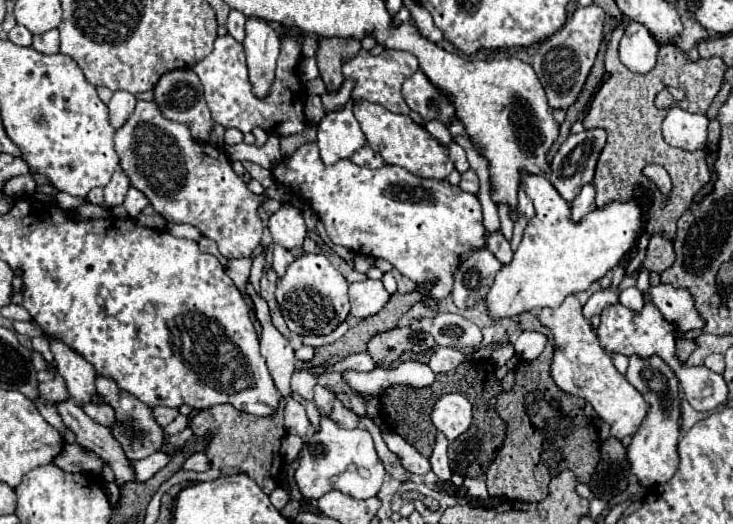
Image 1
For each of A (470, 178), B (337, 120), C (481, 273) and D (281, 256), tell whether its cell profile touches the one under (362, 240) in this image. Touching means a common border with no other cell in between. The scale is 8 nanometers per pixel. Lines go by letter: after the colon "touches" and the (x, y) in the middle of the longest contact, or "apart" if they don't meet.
A: touches (466, 191)
B: touches (322, 160)
C: touches (454, 279)
D: apart

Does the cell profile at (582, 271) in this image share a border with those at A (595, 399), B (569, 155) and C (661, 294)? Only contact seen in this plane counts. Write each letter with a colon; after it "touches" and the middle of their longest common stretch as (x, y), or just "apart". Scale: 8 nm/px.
A: touches (558, 305)
B: touches (557, 190)
C: apart

